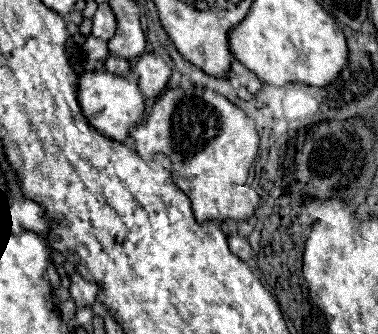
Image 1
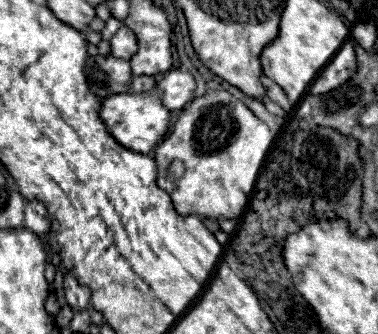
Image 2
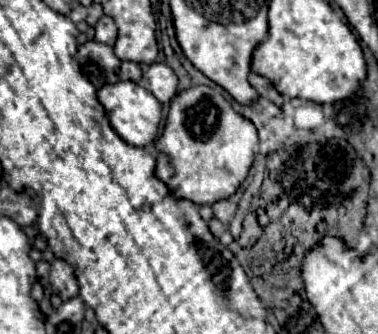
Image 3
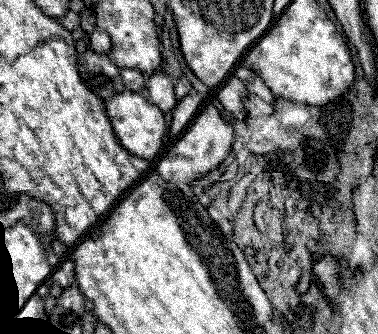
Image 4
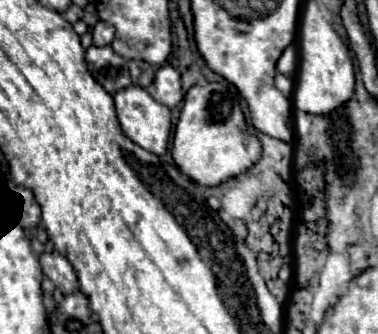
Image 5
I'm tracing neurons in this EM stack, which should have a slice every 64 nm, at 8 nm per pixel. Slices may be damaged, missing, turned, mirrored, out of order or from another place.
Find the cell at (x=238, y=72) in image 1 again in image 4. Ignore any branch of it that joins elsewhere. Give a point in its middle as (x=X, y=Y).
(x=256, y=85)

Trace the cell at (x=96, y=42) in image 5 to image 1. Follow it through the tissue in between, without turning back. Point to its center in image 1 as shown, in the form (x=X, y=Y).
(x=104, y=23)

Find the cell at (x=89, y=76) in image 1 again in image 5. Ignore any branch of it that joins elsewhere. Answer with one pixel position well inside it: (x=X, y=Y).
(x=145, y=122)

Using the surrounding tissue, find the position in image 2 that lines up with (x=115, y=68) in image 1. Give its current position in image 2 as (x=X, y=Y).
(x=138, y=86)

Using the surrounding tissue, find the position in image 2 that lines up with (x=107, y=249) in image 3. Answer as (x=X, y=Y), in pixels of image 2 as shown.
(x=112, y=250)

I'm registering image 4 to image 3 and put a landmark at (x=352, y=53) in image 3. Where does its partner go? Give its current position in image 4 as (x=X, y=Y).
(x=338, y=49)

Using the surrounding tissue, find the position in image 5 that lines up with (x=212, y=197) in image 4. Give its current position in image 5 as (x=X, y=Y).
(x=228, y=205)

